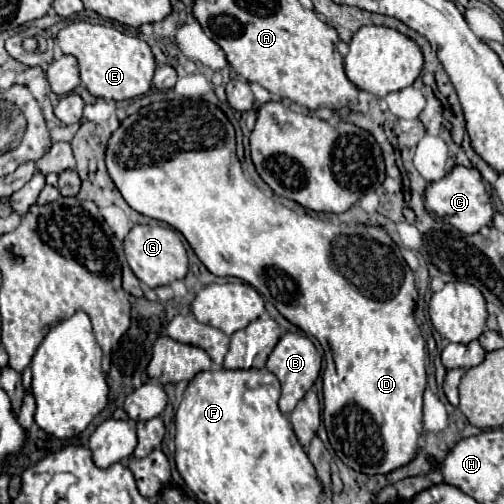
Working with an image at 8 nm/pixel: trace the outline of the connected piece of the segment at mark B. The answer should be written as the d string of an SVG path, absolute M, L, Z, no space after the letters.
M284 333L278 341L278 345L274 347L274 351L270 353L268 361L266 361L266 369L272 371L280 383L282 383L282 397L280 397L280 409L282 413L290 413L296 403L304 397L304 393L314 385L318 373L322 367L322 359L314 347L314 343L302 335L302 333Z

